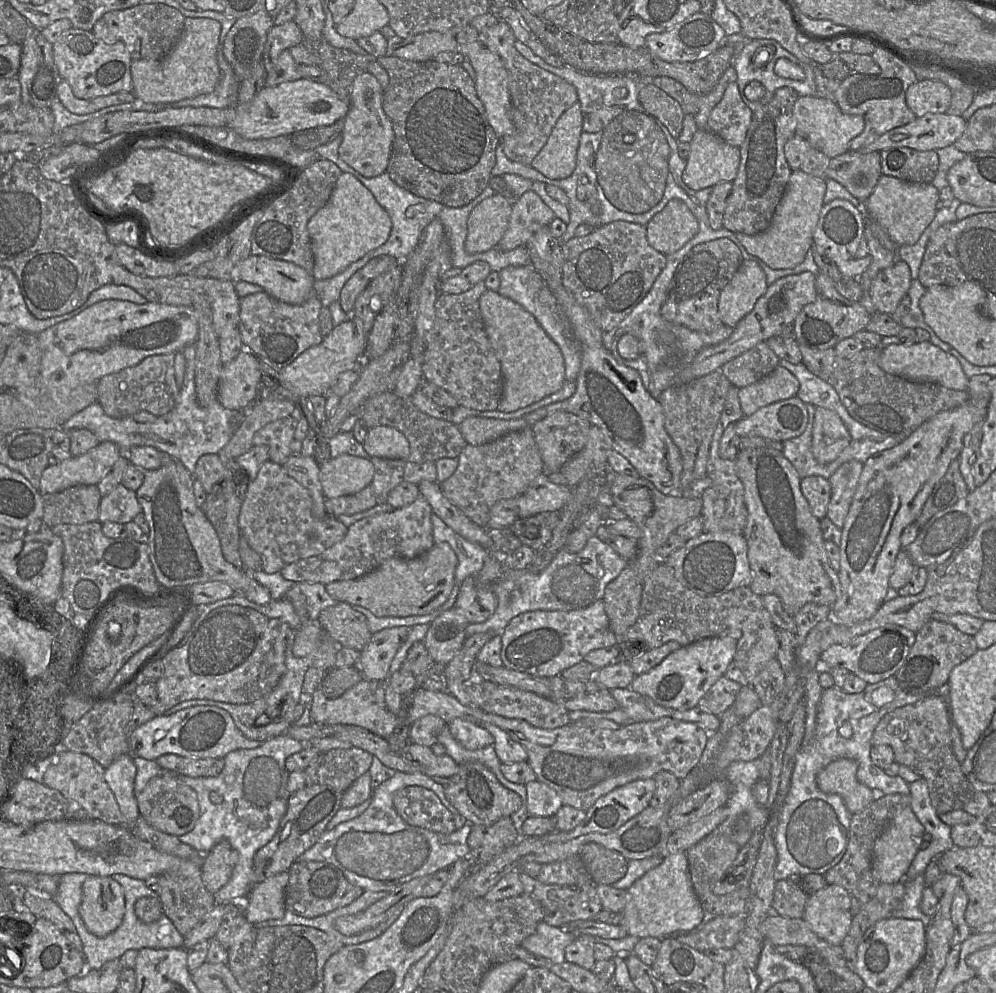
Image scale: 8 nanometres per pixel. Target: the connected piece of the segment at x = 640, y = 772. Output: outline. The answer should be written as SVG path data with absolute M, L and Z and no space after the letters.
M419 687L406 696L409 696L406 718L410 724L425 715L436 715L446 724L459 718L482 727L484 724L498 726L526 749L527 762L537 780L554 789L563 805L584 811L615 788L634 780L652 778L663 770L673 773L680 780L686 778L699 764L709 737L709 732L696 723L671 717L635 722L616 730L591 727L585 722L542 729L524 720L509 719L462 705L446 690L434 692Z

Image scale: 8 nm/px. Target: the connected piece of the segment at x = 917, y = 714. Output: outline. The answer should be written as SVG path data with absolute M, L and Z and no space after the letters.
M936 692L886 713L871 737L871 746L881 744L892 748L896 763L908 767L926 781L928 795L937 815L963 809L977 793L953 753L950 709Z

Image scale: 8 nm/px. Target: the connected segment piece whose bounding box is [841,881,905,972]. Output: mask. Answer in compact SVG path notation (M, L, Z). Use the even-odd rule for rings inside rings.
M904 881L880 883L876 894L852 917L849 931L841 944L850 970L856 970L857 950L865 932L876 922L893 918L892 913L899 908L904 893Z

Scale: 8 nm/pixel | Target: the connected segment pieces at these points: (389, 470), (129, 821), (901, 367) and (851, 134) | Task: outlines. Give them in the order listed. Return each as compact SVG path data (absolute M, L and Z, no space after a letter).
M373 457L372 463L372 490L377 504L385 504L390 491L403 481L406 460Z
M130 753L121 755L105 768L104 772L104 778L115 795L127 828L132 826L140 815L134 793L137 769L133 757Z
M917 341L912 344L889 344L883 347L878 365L887 373L915 382L937 383L952 390L967 390L969 378L959 361L930 341Z
M799 96L794 103L795 133L805 138L813 147L829 158L847 152L850 141L857 137L865 127L860 115L845 114L835 101L818 96Z

